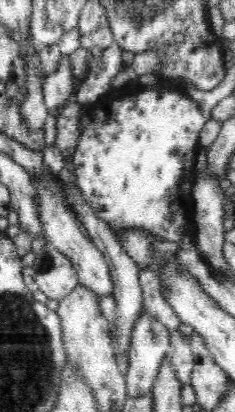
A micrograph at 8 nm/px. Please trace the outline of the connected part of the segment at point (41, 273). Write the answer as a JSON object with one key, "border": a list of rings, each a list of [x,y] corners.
{"border":[[[49,242],[36,254],[32,268],[36,273],[35,283],[48,300],[60,303],[77,288],[78,275],[70,259]]]}

